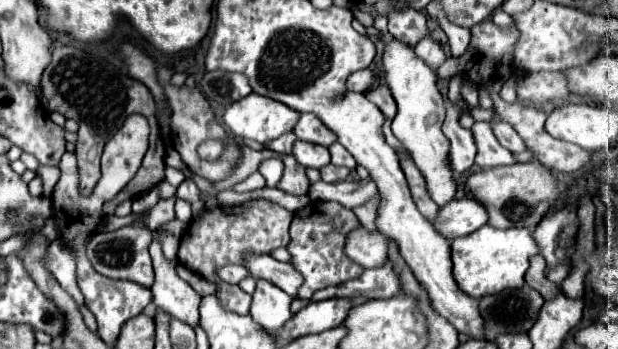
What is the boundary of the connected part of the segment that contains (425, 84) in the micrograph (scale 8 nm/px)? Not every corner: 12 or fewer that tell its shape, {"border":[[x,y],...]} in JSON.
{"border":[[398,39],[386,83],[398,103],[392,133],[426,179],[430,199],[454,199],[440,129],[436,73]]}

